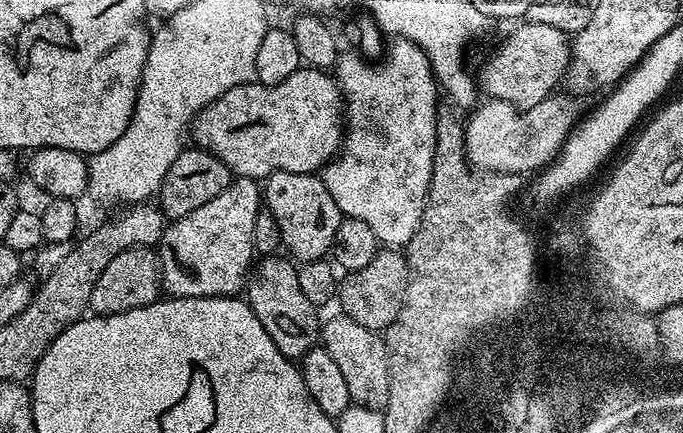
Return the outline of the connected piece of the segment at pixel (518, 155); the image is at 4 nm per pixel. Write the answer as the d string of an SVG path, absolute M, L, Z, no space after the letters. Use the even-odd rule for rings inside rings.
M560 95L547 96L538 102L538 106L523 110L501 100L484 102L488 104L482 105L466 120L464 148L468 152L469 164L486 172L505 174L535 174L551 165L581 115L571 95Z

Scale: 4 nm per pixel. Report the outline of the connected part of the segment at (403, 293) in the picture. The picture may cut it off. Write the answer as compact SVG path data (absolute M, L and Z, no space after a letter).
M388 246L377 252L376 257L362 266L362 270L347 273L338 284L338 304L341 304L343 315L354 318L354 322L359 322L370 330L383 333L398 318L402 310L404 300L408 296L408 282L410 279L410 269L408 266L408 257L403 251L395 247Z

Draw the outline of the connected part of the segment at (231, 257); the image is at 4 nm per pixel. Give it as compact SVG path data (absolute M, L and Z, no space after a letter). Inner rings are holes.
M248 176L233 179L232 185L218 198L206 202L206 206L198 206L198 210L190 210L182 218L171 221L165 227L164 236L158 245L160 262L160 283L169 297L174 296L236 296L245 287L253 267L254 226L258 214L262 211L262 188Z

